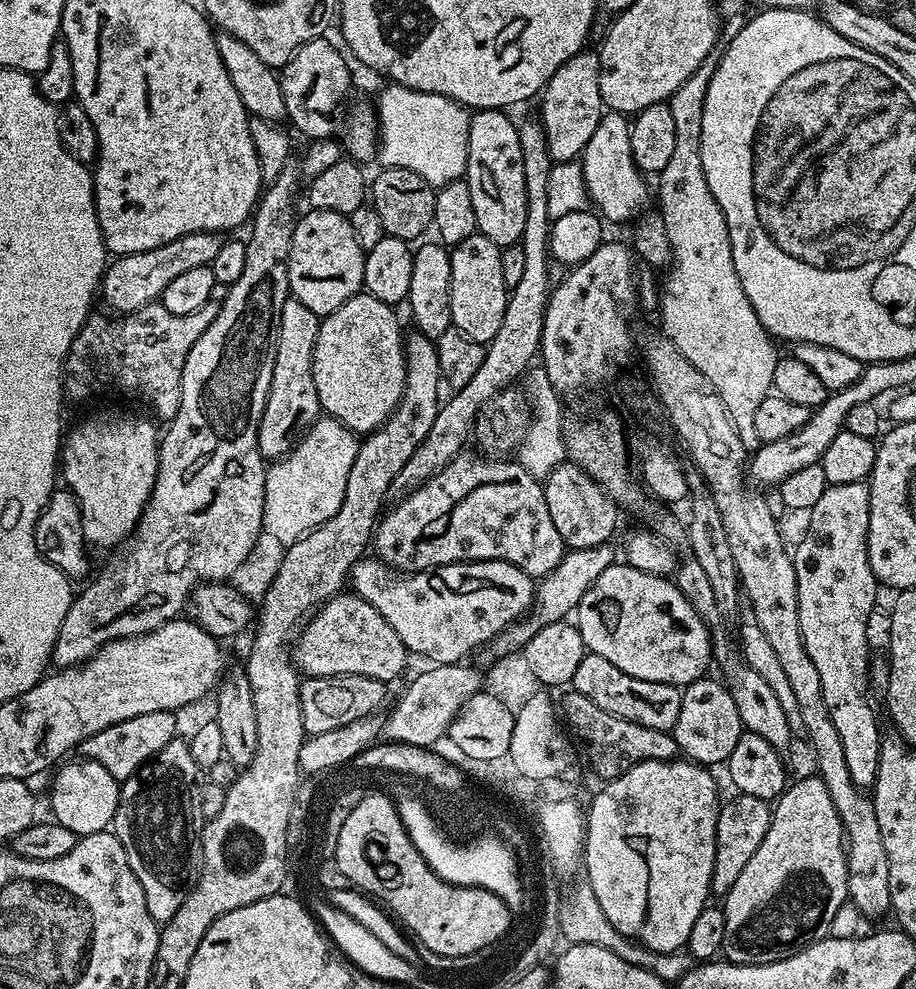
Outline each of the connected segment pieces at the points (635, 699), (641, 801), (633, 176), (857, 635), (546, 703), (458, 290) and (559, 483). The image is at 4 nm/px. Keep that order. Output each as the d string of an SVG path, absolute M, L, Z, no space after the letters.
M588 652L582 658L582 662L578 662L578 670L574 670L570 688L590 698L591 702L600 706L602 710L618 718L626 718L626 722L634 722L638 726L650 726L663 732L672 732L675 729L678 710L682 710L681 689L677 685L634 678L618 670L614 662L606 662L606 658L593 652Z
M687 758L675 760L643 760L630 766L621 776L614 777L603 785L604 789L592 800L592 805L586 808L586 831L584 833L584 852L582 868L588 871L586 883L593 888L598 906L602 906L602 914L614 922L614 926L624 936L629 936L638 944L655 952L678 952L687 945L690 929L693 928L698 914L709 903L708 896L712 892L712 875L714 874L714 850L716 849L716 827L718 814L722 803L722 795L716 789L716 780L709 769L703 764L697 764Z
M614 111L605 114L600 119L594 137L595 148L596 152L588 150L582 156L589 201L605 221L613 220L616 224L622 223L623 220L635 221L649 207L648 184L644 181L647 180L645 173L641 172L634 162L634 154L630 148L629 117Z
M869 483L831 484L810 510L810 529L792 552L798 582L799 628L804 649L822 682L823 701L842 741L850 778L868 790L876 782L882 739L874 710L865 697L870 662L868 624L880 590L868 554Z
M539 690L532 694L532 696L522 705L522 708L515 711L516 718L514 722L513 737L510 738L510 750L507 756L514 764L515 770L523 777L535 779L536 781L544 781L549 778L560 778L560 780L572 784L575 783L575 779L578 776L576 770L576 748L561 726L555 701L553 700L552 702L549 694L546 692L549 691Z
M474 235L451 249L450 255L450 314L455 328L462 334L470 334L474 342L491 344L498 326L502 326L502 314L506 314L509 288L502 278L502 249L490 238Z
M565 462L546 477L543 485L550 518L554 526L558 526L558 534L562 534L569 549L597 548L613 539L611 536L616 532L618 505L589 472L574 463Z

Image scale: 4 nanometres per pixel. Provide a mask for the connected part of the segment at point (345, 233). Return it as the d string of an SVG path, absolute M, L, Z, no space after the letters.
M308 210L305 213L297 219L292 230L288 291L291 299L302 302L302 306L323 318L361 291L366 254L358 246L358 238L354 238L347 216L330 210Z

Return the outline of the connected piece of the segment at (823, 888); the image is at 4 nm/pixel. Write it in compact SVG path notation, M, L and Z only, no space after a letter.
M811 775L804 776L801 780L793 779L785 787L780 799L775 801L772 808L772 821L766 830L766 838L762 838L762 843L758 845L758 850L754 850L750 862L746 862L746 867L743 868L741 876L738 877L738 882L734 882L734 886L730 886L727 896L723 897L722 907L726 918L726 938L722 952L731 964L769 964L770 962L785 960L798 954L803 948L809 948L817 940L825 939L831 933L834 914L838 914L840 907L848 900L848 853L844 839L844 827L838 818L838 810L834 810L834 802L830 802L830 790L826 790L819 775Z

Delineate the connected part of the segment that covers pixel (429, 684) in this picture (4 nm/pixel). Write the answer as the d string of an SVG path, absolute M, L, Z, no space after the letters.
M471 663L432 664L425 672L420 672L408 684L408 689L400 696L400 701L392 708L392 713L383 717L380 735L394 744L413 744L432 748L440 739L448 736L452 719L460 713L460 708L471 696L482 688L482 672L479 667L471 668Z

